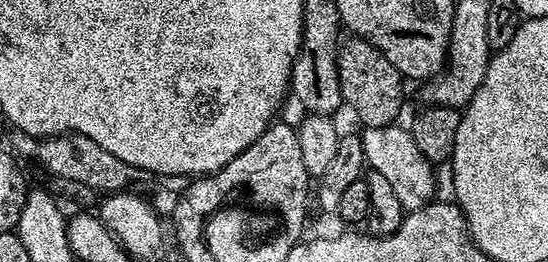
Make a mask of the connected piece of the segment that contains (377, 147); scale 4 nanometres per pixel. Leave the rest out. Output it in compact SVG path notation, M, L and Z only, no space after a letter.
M391 123L383 128L366 128L361 132L363 141L363 159L370 171L381 174L393 185L393 194L401 202L408 213L429 204L435 194L435 168L427 160L421 150L417 150L417 142L413 142L410 131L406 127L398 128L398 123Z

